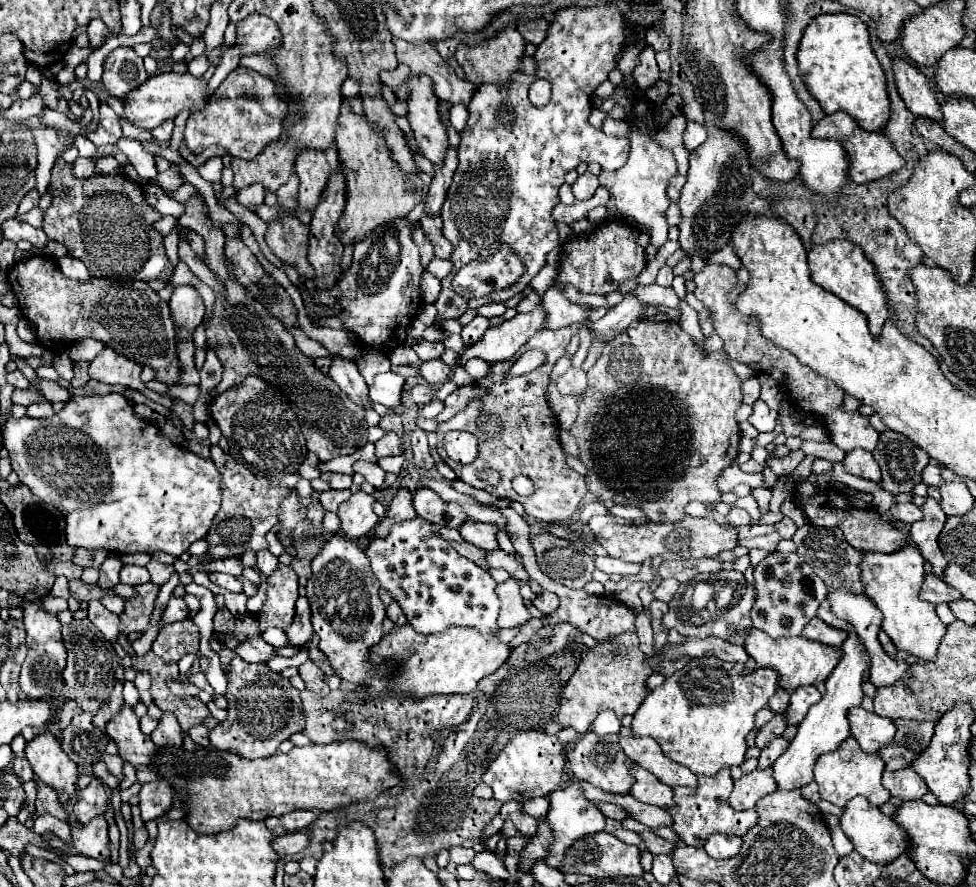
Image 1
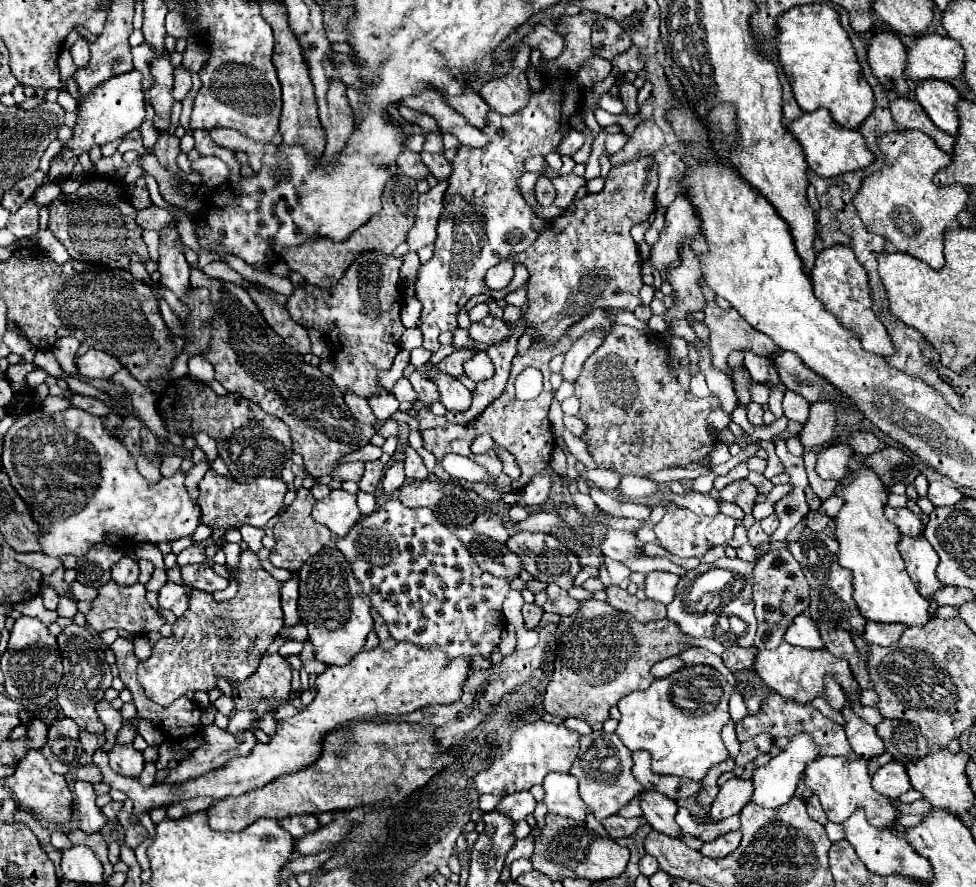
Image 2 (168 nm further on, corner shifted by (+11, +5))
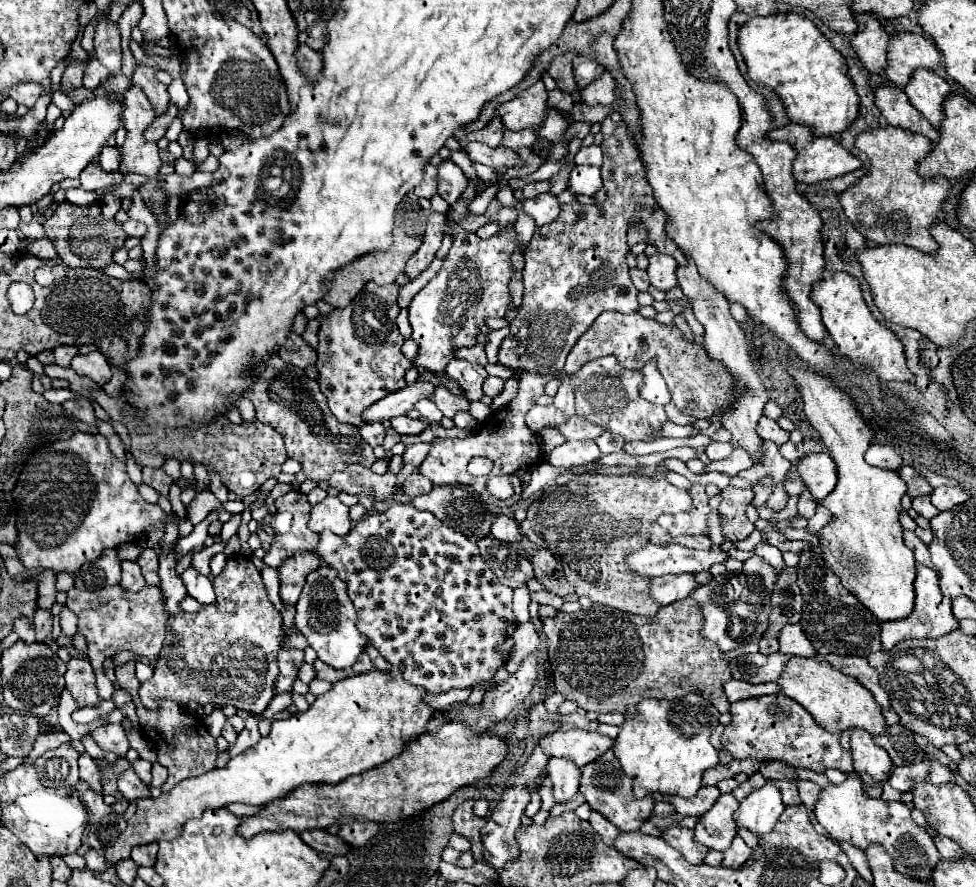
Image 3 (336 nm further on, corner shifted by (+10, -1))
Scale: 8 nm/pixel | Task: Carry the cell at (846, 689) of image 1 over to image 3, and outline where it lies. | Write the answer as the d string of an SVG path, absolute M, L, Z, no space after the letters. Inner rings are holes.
M767 780L763 788L753 790L749 796L745 796L741 800L741 804L739 804L737 812L733 814L733 818L735 818L737 826L745 826L751 832L769 832L777 824L777 820L783 814L783 810L785 810L785 804L781 800L781 790L775 786L775 780Z

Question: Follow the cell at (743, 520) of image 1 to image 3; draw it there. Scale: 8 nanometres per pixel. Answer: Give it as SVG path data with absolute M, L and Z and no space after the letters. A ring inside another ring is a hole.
M593 474L581 480L569 480L563 486L555 484L545 488L543 494L537 496L537 500L529 506L527 518L521 524L521 534L527 536L533 544L549 548L551 554L557 560L561 560L561 566L579 596L587 596L593 602L599 602L629 614L655 616L659 606L657 602L653 602L653 598L649 598L649 578L643 578L631 572L625 566L625 558L647 542L647 528L657 520L657 516L685 512L691 506L693 506L693 500L689 492L679 490L677 486L669 484L665 478L651 480L651 478L641 478L633 474L619 474L619 476ZM559 542L569 542L567 546L573 546L573 548L557 548Z

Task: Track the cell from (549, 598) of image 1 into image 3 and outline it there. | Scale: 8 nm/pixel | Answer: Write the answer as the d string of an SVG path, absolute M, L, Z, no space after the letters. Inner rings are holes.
M533 622L519 624L519 628L517 628L515 634L513 634L513 640L515 640L513 656L511 656L511 660L507 660L507 664L505 664L505 668L509 670L509 674L513 674L513 670L517 670L517 666L519 666L519 662L521 662L527 654L531 654L531 652L539 646L539 642L541 642L539 632L537 632L537 628L535 628Z

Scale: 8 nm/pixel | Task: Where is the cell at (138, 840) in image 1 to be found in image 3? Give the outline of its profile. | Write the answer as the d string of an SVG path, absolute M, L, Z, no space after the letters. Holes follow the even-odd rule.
M141 844L131 850L131 860L135 860L137 866L153 866L157 856L157 844Z

